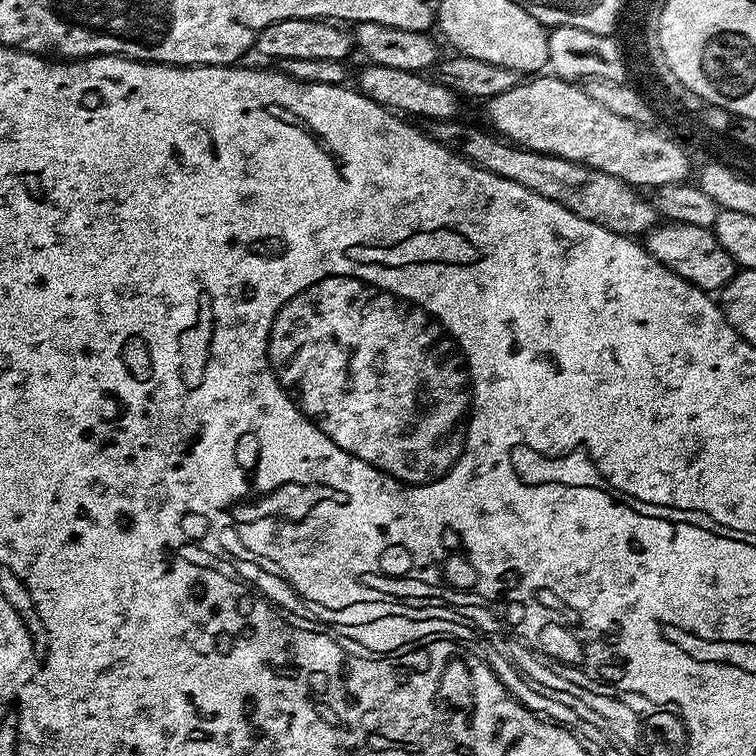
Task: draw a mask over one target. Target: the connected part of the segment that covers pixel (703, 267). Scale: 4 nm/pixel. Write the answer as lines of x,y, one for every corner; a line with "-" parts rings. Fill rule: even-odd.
664,222
647,233
646,247
652,257
662,262
662,266
709,294
719,293
721,288
735,278
738,271
734,258
722,250
712,228

